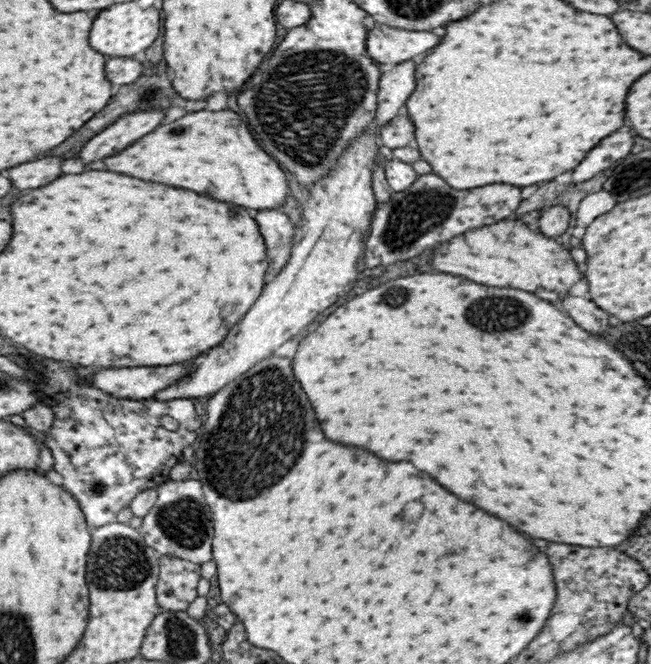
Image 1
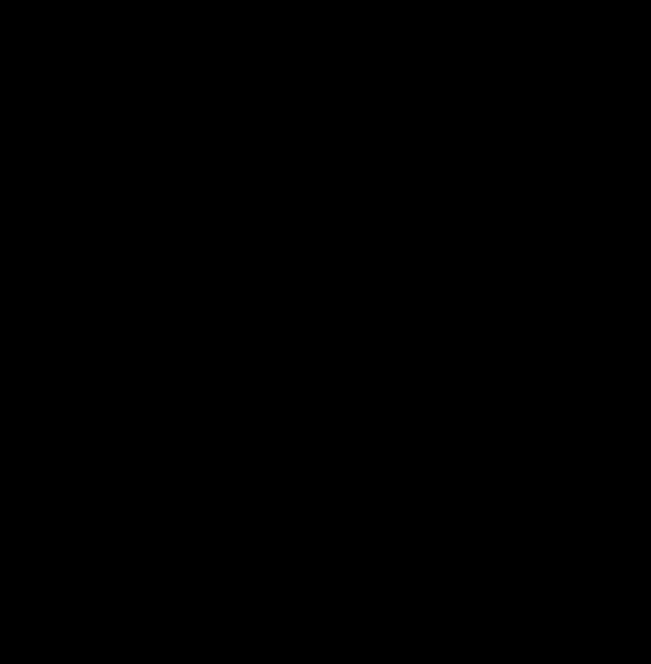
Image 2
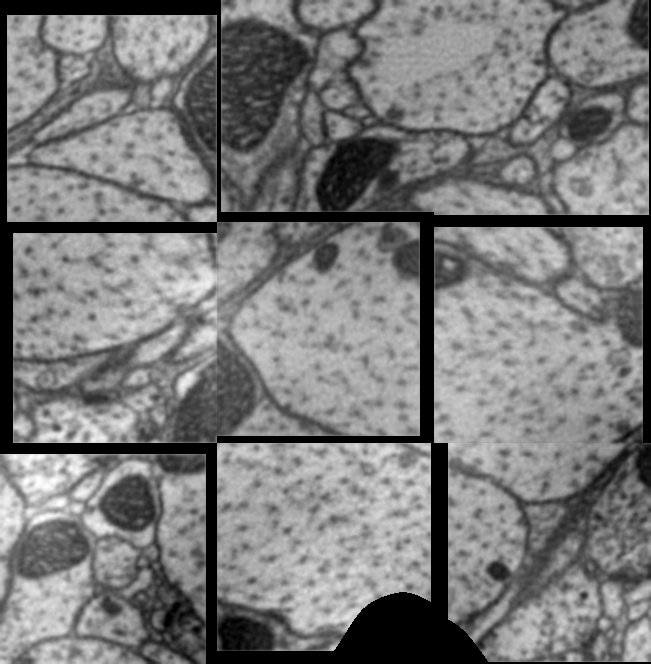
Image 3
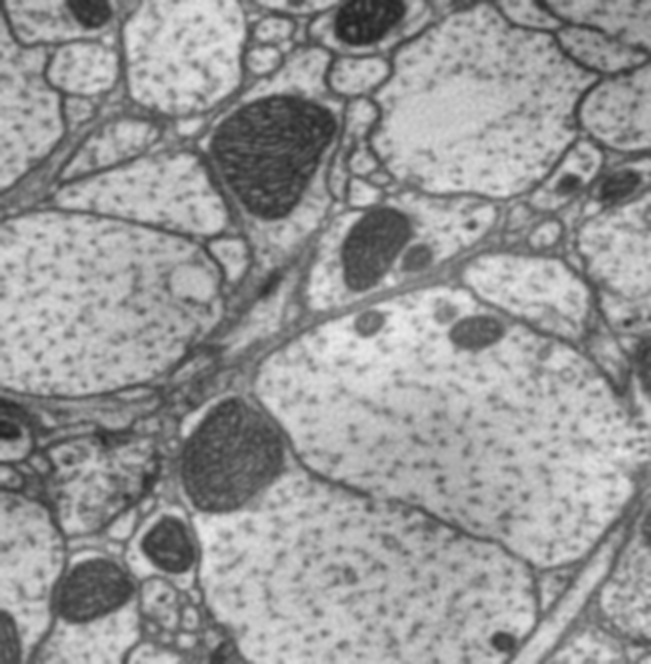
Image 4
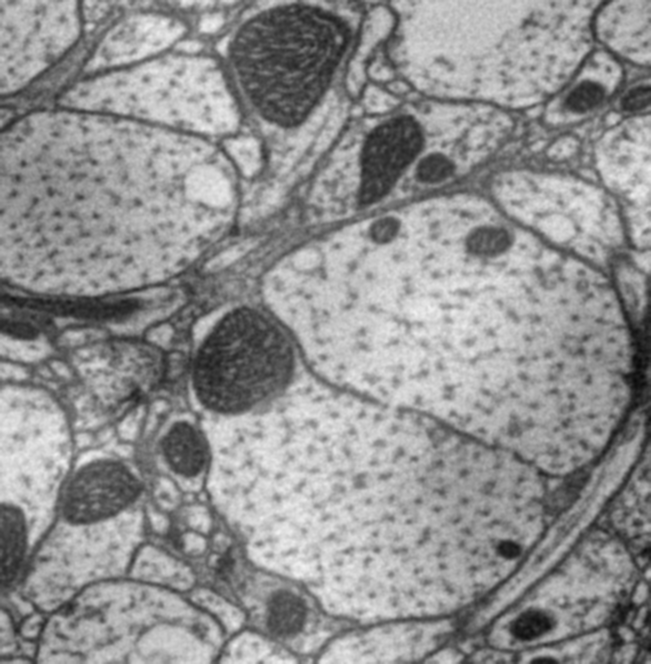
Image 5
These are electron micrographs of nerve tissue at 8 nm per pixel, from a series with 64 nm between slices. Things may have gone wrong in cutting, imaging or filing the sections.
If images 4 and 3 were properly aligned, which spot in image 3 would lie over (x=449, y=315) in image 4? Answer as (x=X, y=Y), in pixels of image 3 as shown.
(x=393, y=240)

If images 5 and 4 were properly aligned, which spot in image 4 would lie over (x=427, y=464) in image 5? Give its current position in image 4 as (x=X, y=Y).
(x=417, y=556)

